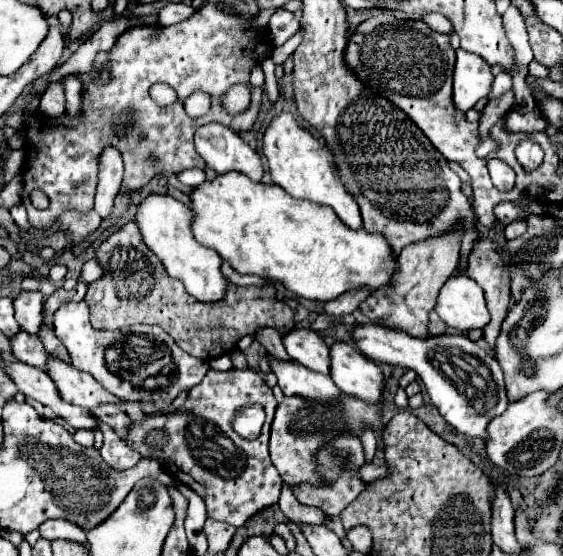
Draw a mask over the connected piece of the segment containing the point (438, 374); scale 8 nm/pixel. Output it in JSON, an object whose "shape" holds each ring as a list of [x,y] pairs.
{"shape":[[[357,324],[351,332],[351,338],[367,358],[415,370],[427,386],[427,394],[431,402],[437,406],[439,414],[457,432],[465,436],[485,440],[485,428],[491,422],[491,418],[507,410],[509,400],[505,394],[503,372],[499,368],[499,362],[477,342],[471,342],[463,334],[443,334],[421,340],[405,332],[387,330],[379,324]]]}

